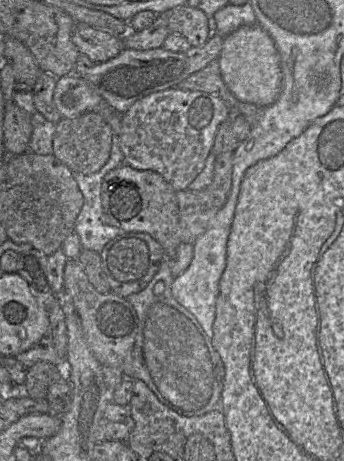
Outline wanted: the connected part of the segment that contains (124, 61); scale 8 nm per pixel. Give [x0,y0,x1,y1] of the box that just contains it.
[82,35,223,114]

